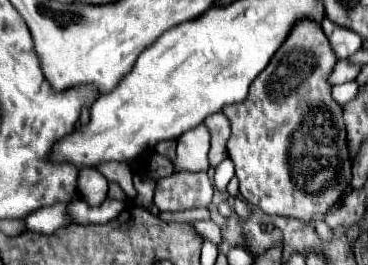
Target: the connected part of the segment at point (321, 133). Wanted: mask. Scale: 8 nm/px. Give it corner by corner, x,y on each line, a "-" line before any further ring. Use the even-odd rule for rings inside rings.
301,21
293,27
291,35
287,37
287,41
281,45
281,49
277,51
277,55
273,55
269,67
265,67
265,71
261,71
261,75
251,83
249,89
249,97
243,103
237,105
229,105
223,109
223,113
229,117
231,121
231,139
227,143
227,153
231,157
231,161
235,163
235,175
239,179
239,193
243,195
243,199
251,205
257,205
259,209
263,209
269,215
285,215
285,217
297,217
297,219
305,219
309,221
313,213
321,213
327,215
329,207
333,203
337,203
337,199
343,195
345,187
351,183
351,157
349,157
349,147
347,147
347,135
345,135
345,125
343,125
343,107
337,105
331,99
331,85
327,83
329,73
333,71
333,65
337,63
337,57
333,55
329,41
323,33
323,29
315,23
315,21

